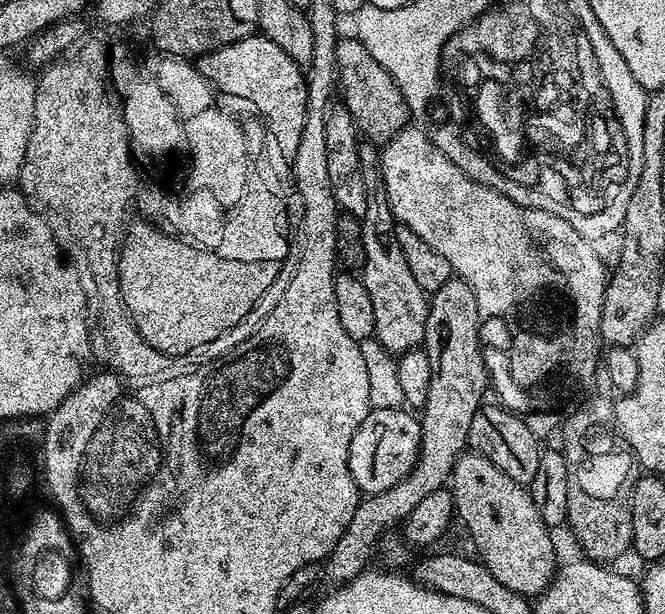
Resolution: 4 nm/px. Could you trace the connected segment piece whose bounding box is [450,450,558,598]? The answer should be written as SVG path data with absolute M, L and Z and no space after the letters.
M471 450L465 451L456 459L450 477L450 491L455 515L464 519L468 536L476 547L475 555L486 570L507 589L527 598L535 598L548 589L548 583L558 571L556 548L552 545L553 533L542 522L538 506L534 506L532 501L531 491L525 485L514 482L514 478L506 478L506 474L502 474L502 470L498 470L498 466L490 462L490 458L482 458Z

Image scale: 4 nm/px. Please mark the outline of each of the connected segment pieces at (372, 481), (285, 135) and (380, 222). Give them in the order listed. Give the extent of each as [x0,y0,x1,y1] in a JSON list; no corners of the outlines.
[[350,408,420,494],[194,34,308,156],[358,142,429,354]]

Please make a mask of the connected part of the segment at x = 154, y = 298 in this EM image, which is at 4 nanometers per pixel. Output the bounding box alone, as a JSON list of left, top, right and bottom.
[118,225,281,352]

